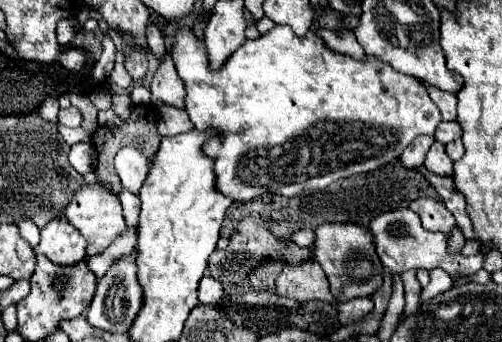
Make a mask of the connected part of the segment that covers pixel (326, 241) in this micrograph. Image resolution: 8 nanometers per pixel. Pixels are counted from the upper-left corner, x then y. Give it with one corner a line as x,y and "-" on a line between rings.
322,224
316,230
314,258
322,264
330,282
332,296
338,302
346,302
362,296
370,298
382,286
384,266
378,260
374,240
368,228
362,228
358,224

